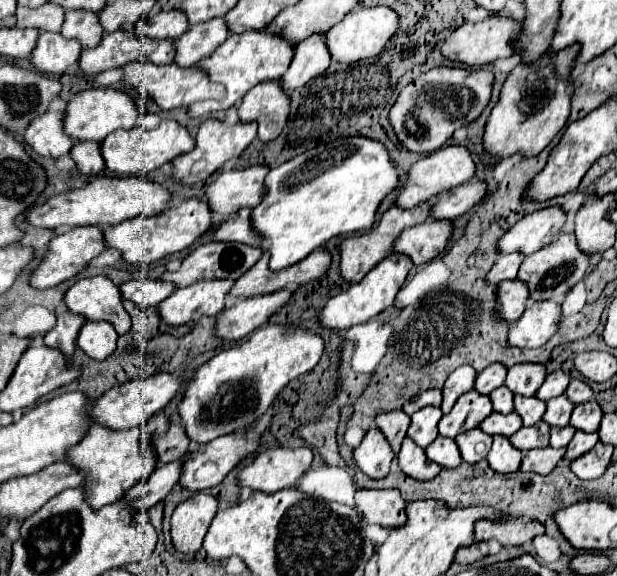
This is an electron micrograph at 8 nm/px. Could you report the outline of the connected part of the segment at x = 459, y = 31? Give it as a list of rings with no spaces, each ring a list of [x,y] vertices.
[[[488,16],[486,20],[480,20],[476,24],[462,24],[456,30],[452,30],[442,44],[442,54],[448,60],[462,62],[466,66],[484,66],[498,58],[508,58],[514,54],[512,38],[520,32],[522,22],[516,22],[512,18],[500,18],[500,16]]]

